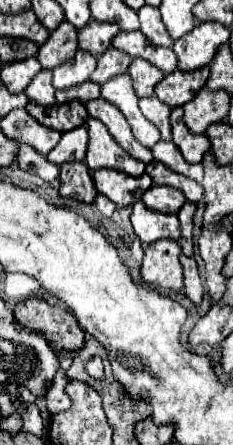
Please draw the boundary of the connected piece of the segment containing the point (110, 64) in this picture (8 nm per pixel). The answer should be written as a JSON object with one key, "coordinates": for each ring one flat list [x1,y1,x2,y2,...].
{"coordinates":[[111,46,107,52,103,52,99,56,99,62,97,62,95,72,91,74,91,80,97,84,105,84,109,78,113,78,117,74,125,74,129,64,131,64,131,56,119,52]]}

